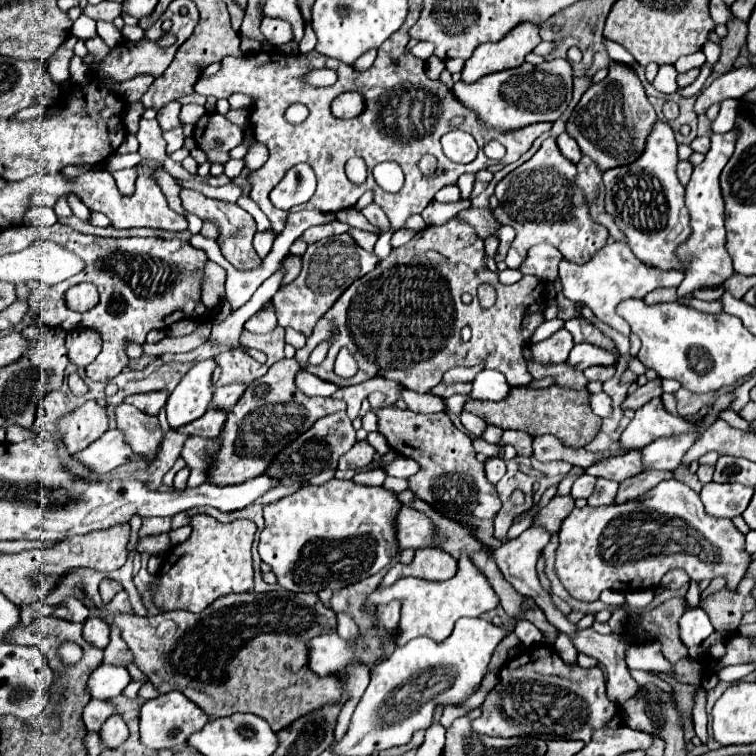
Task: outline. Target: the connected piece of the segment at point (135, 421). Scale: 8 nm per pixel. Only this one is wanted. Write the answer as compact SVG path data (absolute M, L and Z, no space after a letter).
M123 403L115 411L115 419L117 427L125 433L125 439L131 445L133 453L155 461L157 451L163 443L163 431L159 427L157 417L145 415L143 411Z

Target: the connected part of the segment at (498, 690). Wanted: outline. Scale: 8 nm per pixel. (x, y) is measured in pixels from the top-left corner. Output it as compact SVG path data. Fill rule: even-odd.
M541 645L535 649L527 649L525 653L507 661L507 665L499 673L497 687L487 695L483 703L483 715L471 723L473 731L479 735L489 735L489 737L543 737L543 741L581 739L589 743L593 731L607 727L611 725L611 721L619 719L617 705L611 703L605 695L605 677L599 667L581 669L579 665L569 667L561 661L561 677L559 677L555 675L555 671L545 671L545 669L551 669L551 667L545 667L545 663L555 663L555 661L547 661L551 657L559 657L559 655L553 653L551 647Z

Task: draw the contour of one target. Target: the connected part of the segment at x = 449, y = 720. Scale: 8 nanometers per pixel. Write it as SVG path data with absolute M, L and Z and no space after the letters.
M448 705L444 708L443 714L440 719L440 724L447 729L451 726L456 718L467 715L467 713L470 711L470 708L465 709L457 706Z

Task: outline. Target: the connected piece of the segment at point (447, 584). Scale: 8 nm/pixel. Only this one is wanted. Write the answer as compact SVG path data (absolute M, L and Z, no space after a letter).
M459 557L457 573L441 583L427 581L427 579L417 579L417 577L405 577L395 581L391 587L377 587L369 595L369 607L377 603L389 603L393 599L401 599L401 623L395 635L397 645L405 645L407 641L415 637L431 637L435 641L443 641L449 637L453 623L459 617L479 617L485 611L491 611L499 605L497 593L491 589L487 577L469 561L469 557Z

